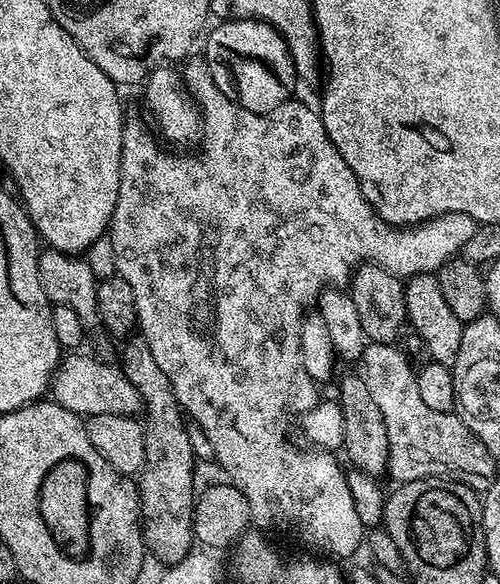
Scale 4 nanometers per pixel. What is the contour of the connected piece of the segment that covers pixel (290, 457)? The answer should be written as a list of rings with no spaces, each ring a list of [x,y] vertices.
[[[204,58],[192,60],[190,59],[184,65],[186,68],[183,68],[183,83],[185,91],[189,93],[197,109],[201,111],[199,141],[201,153],[198,156],[185,156],[189,154],[178,154],[176,151],[166,150],[159,143],[158,137],[151,131],[148,123],[145,125],[133,114],[125,117],[119,198],[115,202],[113,219],[107,233],[111,246],[114,247],[116,275],[122,276],[131,285],[131,291],[135,294],[139,335],[145,339],[147,346],[151,346],[151,354],[155,357],[159,370],[163,370],[163,374],[167,374],[167,379],[171,381],[171,390],[175,390],[175,398],[181,403],[182,413],[192,423],[194,420],[201,427],[201,432],[205,435],[214,458],[221,463],[222,470],[229,475],[226,476],[228,483],[236,486],[243,494],[243,498],[247,498],[252,523],[261,530],[274,528],[277,532],[298,536],[303,543],[330,552],[330,554],[325,553],[330,557],[349,556],[357,547],[362,547],[367,528],[362,524],[359,513],[355,510],[355,502],[351,499],[351,486],[347,486],[345,477],[346,469],[341,468],[340,462],[333,457],[336,455],[332,451],[314,450],[309,446],[296,448],[289,441],[289,423],[292,420],[294,423],[304,412],[315,407],[319,399],[318,385],[309,377],[307,370],[303,370],[303,358],[299,346],[301,319],[307,315],[307,309],[326,288],[345,286],[349,276],[351,280],[360,264],[381,264],[393,278],[408,278],[424,272],[436,273],[438,268],[454,259],[463,246],[467,246],[468,240],[475,234],[478,222],[475,218],[471,218],[471,214],[452,212],[412,226],[386,224],[384,220],[377,217],[376,210],[367,202],[351,166],[343,162],[343,154],[335,150],[321,121],[321,113],[316,107],[308,108],[303,101],[290,98],[285,103],[278,104],[277,107],[252,112],[244,108],[242,104],[238,104],[236,100],[227,98],[227,94],[223,94],[223,90],[215,86],[212,70]]]

